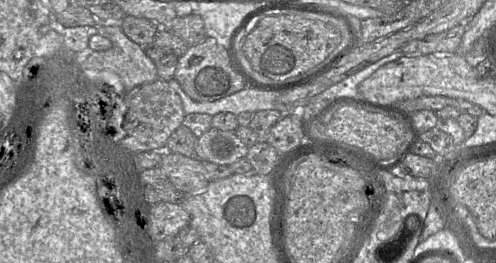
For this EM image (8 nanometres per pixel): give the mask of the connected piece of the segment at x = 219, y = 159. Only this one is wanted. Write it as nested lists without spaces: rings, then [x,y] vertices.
[[[211,127],[197,138],[194,156],[202,162],[229,166],[245,158],[248,147],[235,134],[235,131]]]

